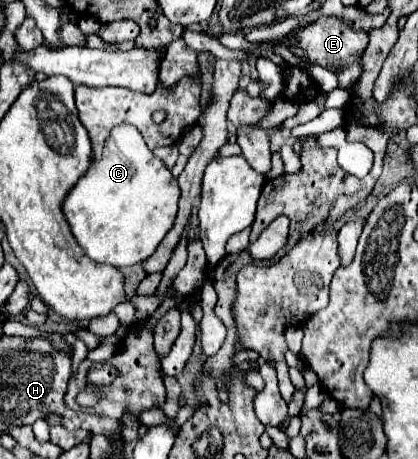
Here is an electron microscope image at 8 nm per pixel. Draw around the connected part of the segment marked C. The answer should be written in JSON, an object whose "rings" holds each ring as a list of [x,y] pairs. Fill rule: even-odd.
{"rings":[[[116,125],[104,143],[102,157],[64,197],[62,211],[78,245],[92,261],[126,267],[142,263],[156,251],[174,223],[178,197],[178,181],[146,147],[140,131],[132,125]]]}

